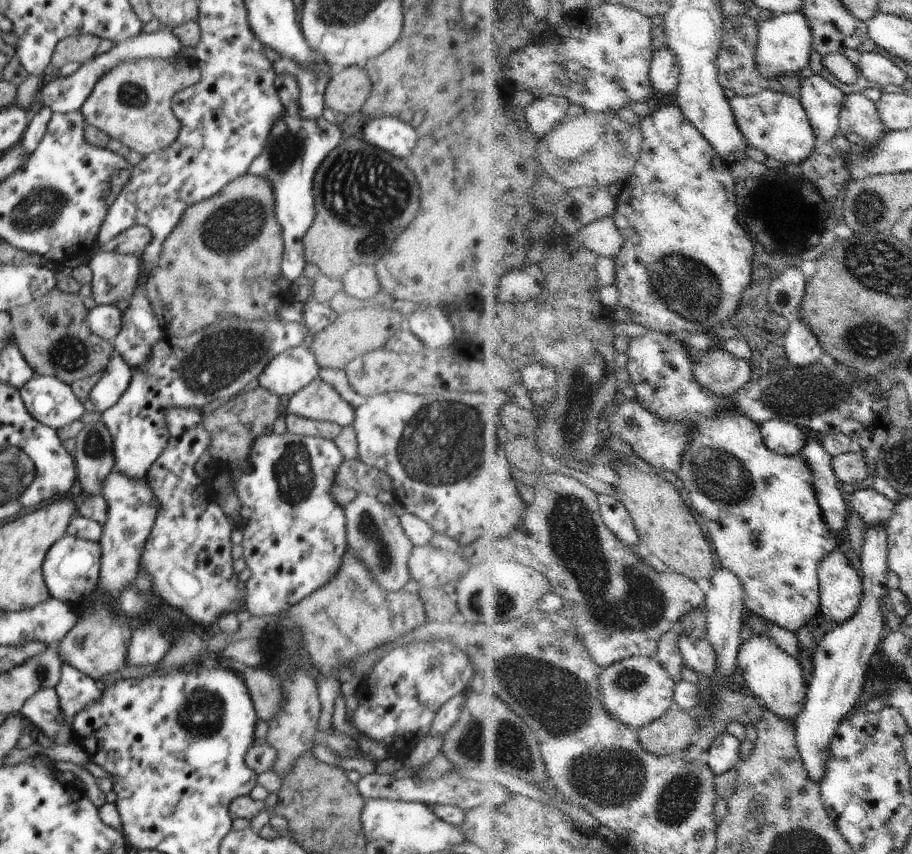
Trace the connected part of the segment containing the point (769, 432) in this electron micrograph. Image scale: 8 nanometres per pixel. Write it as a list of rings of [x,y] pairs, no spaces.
[[[776,418],[763,424],[763,435],[772,450],[791,457],[804,452],[811,434],[796,423]]]

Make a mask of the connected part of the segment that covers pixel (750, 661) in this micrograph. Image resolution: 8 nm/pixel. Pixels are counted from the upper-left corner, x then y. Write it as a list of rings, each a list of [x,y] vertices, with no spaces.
[[[753,636],[742,645],[739,664],[743,669],[748,686],[763,699],[767,708],[776,712],[782,720],[788,720],[797,726],[811,695],[811,679],[806,679],[804,676],[804,670],[798,657],[794,658],[784,648],[780,648],[773,638]]]

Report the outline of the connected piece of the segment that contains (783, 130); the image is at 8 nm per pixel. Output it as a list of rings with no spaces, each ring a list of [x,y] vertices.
[[[766,90],[762,94],[747,97],[737,94],[731,100],[731,104],[735,109],[740,130],[748,138],[750,147],[784,164],[800,164],[814,154],[818,134],[800,98],[776,90]]]

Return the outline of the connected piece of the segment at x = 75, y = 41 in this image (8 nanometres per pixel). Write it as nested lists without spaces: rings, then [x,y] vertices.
[[[78,34],[63,38],[52,54],[53,66],[62,68],[67,62],[82,64],[94,58],[101,38],[91,34]]]

